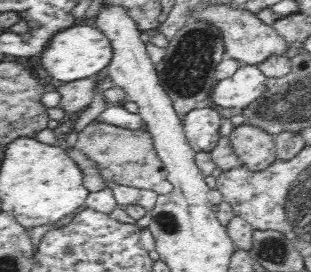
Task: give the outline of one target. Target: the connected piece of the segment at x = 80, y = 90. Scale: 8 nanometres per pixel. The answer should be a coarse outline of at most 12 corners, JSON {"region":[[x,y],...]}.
{"region":[[101,76],[74,80],[56,91],[67,116],[84,110]]}

